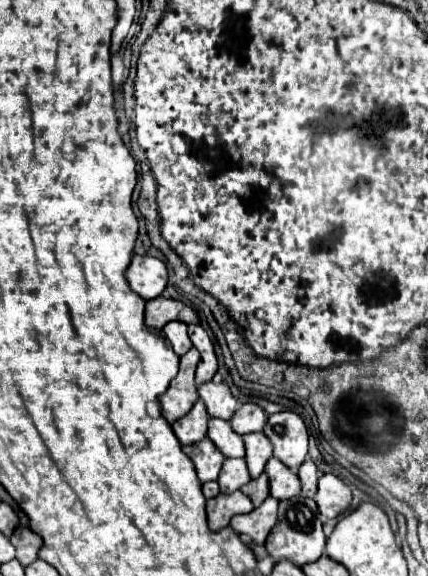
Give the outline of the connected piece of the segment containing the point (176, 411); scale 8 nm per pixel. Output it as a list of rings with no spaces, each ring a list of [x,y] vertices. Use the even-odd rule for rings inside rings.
[[[196,348],[188,350],[180,358],[178,376],[170,382],[168,390],[160,396],[162,414],[170,424],[176,422],[178,418],[186,416],[190,412],[190,408],[194,406],[194,402],[198,400],[198,392],[196,392],[196,384],[194,384],[194,372],[196,372],[198,360],[200,360],[198,350]]]

